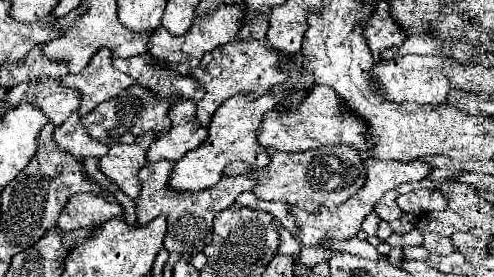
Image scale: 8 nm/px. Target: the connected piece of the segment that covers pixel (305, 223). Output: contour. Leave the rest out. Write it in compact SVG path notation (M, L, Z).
M370 159L372 167L368 169L366 175L366 183L358 189L356 195L352 195L346 203L338 205L338 207L320 207L316 213L306 213L302 209L292 209L292 217L298 225L294 237L302 243L302 245L324 245L324 243L332 243L332 241L344 241L344 239L352 239L362 225L362 219L372 213L376 201L390 189L400 187L402 183L408 181L420 181L430 173L430 165L428 163L420 163L420 161L410 161L410 163L398 163L398 161L380 161L380 159Z

